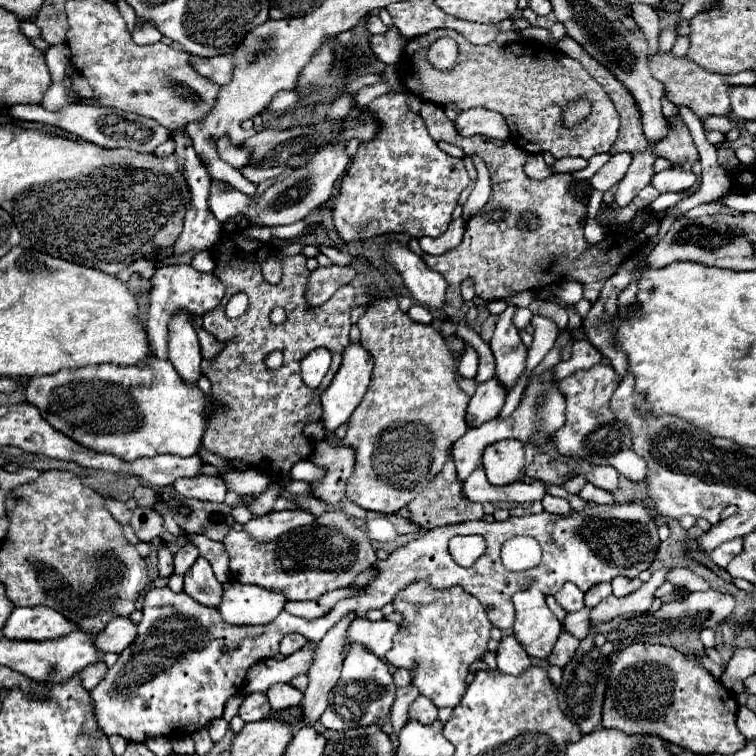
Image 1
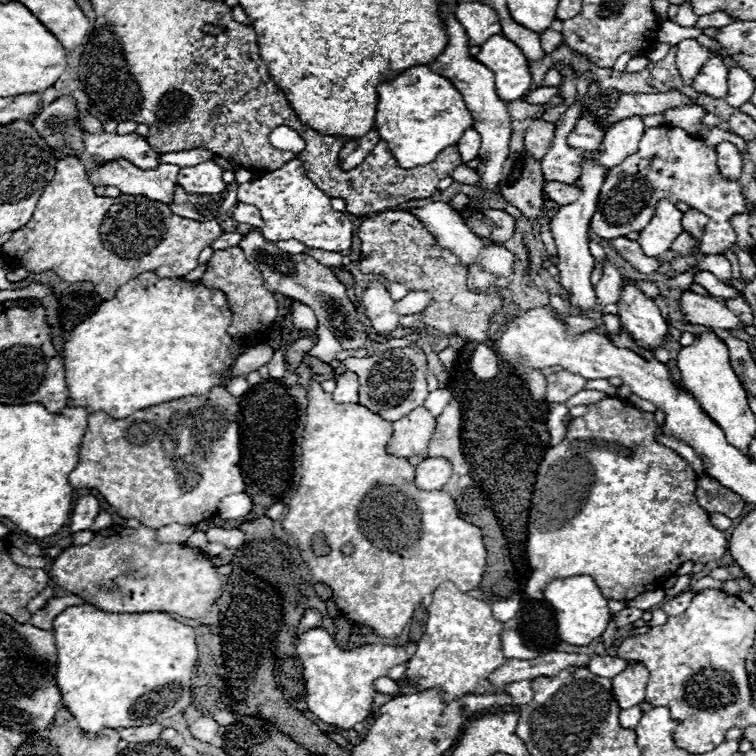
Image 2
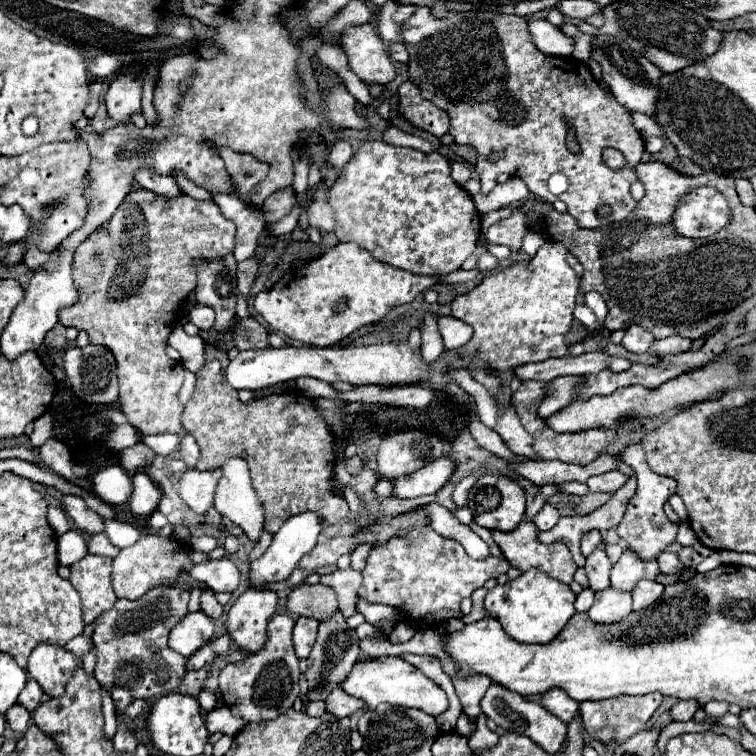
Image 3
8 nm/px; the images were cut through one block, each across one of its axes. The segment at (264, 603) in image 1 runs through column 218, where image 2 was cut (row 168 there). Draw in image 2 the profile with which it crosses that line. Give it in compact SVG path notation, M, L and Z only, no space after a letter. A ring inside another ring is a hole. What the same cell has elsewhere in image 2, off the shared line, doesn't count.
M630 116L616 122L606 134L600 148L594 154L594 160L606 170L620 164L626 156L638 152L640 136L644 134L644 124L640 116Z

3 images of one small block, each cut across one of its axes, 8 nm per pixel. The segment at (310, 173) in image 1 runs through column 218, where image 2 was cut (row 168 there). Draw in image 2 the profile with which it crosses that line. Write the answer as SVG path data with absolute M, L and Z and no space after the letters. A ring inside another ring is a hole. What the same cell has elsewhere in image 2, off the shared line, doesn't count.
M202 162L190 168L180 168L178 184L192 194L220 194L226 188L222 180L222 168L214 162Z

